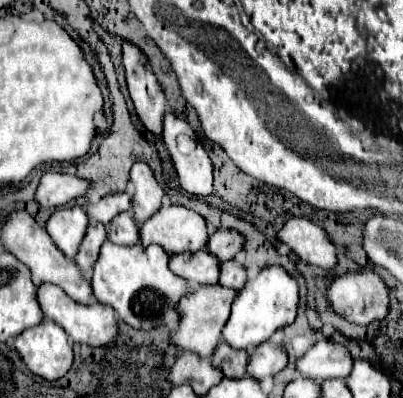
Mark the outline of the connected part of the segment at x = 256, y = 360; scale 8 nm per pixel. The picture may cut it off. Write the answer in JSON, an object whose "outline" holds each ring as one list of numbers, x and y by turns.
{"outline":[[265,341,259,347,251,349,251,359,247,365,247,375,255,379,263,379,267,375,277,375,287,367,287,351,279,343]]}

